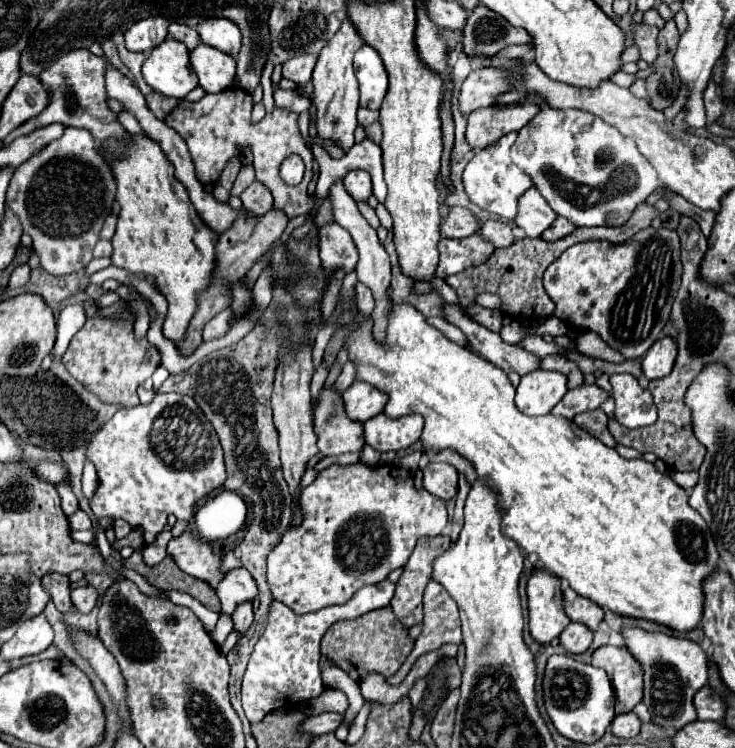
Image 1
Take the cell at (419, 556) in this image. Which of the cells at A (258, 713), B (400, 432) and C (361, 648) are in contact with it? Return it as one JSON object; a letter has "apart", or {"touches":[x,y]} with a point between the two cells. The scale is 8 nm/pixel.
{"A":{"touches":[393,594]},"B":"apart","C":{"touches":[397,617]}}

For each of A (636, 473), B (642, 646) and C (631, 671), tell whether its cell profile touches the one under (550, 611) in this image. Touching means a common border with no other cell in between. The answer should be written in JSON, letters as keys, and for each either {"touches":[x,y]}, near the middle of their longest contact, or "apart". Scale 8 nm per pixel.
{"A":{"touches":[553,574]},"B":"apart","C":"apart"}

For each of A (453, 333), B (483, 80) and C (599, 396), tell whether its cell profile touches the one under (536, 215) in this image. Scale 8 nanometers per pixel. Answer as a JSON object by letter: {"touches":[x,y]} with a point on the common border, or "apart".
{"A":"apart","B":"apart","C":"apart"}

